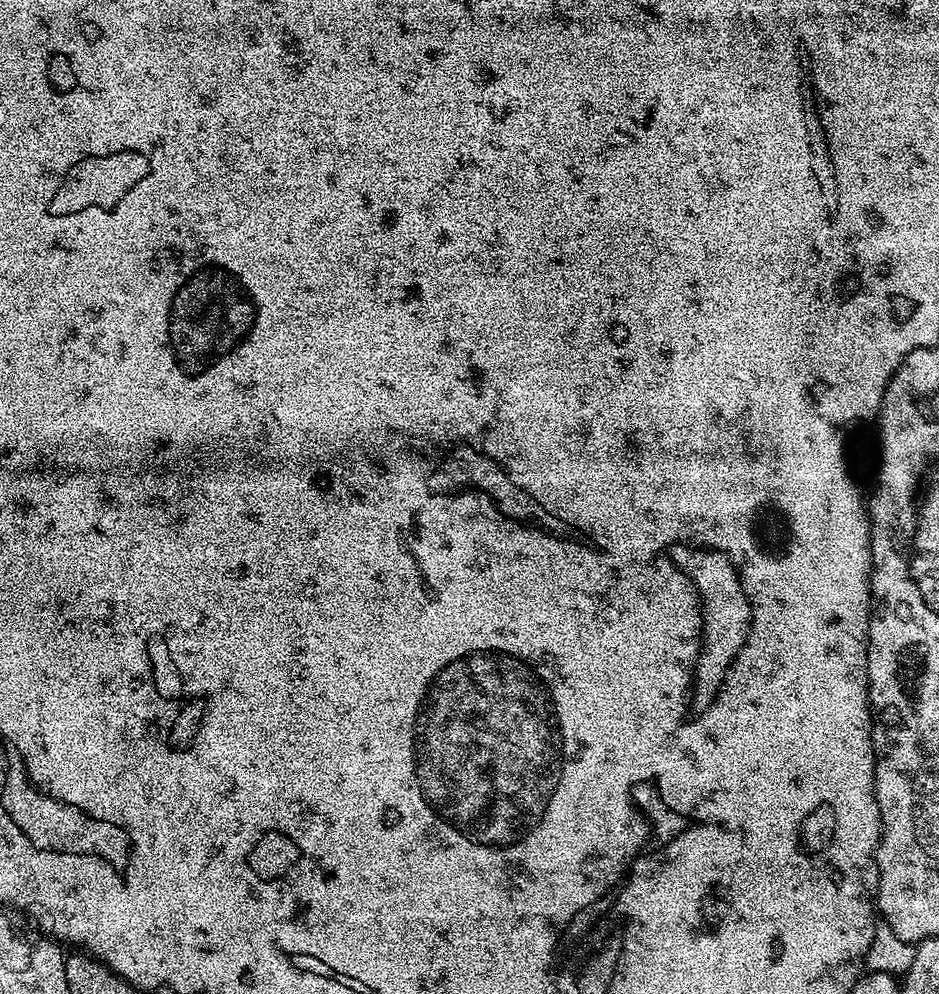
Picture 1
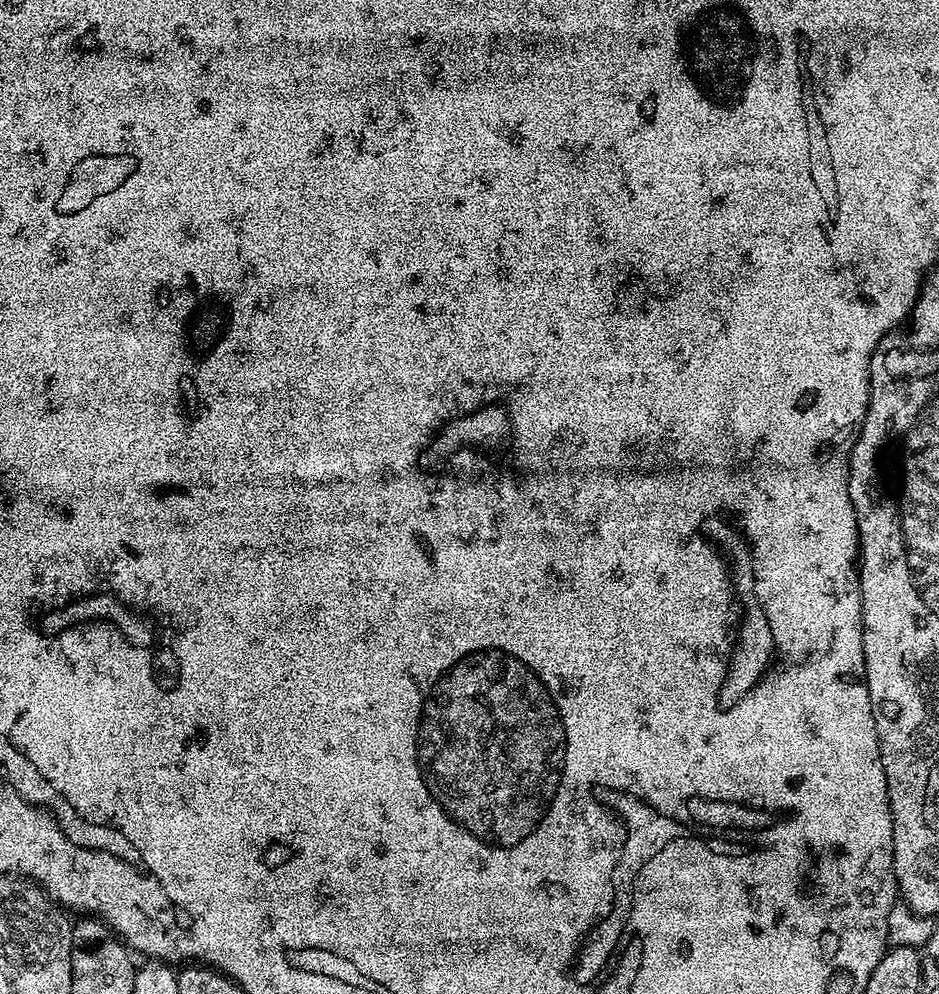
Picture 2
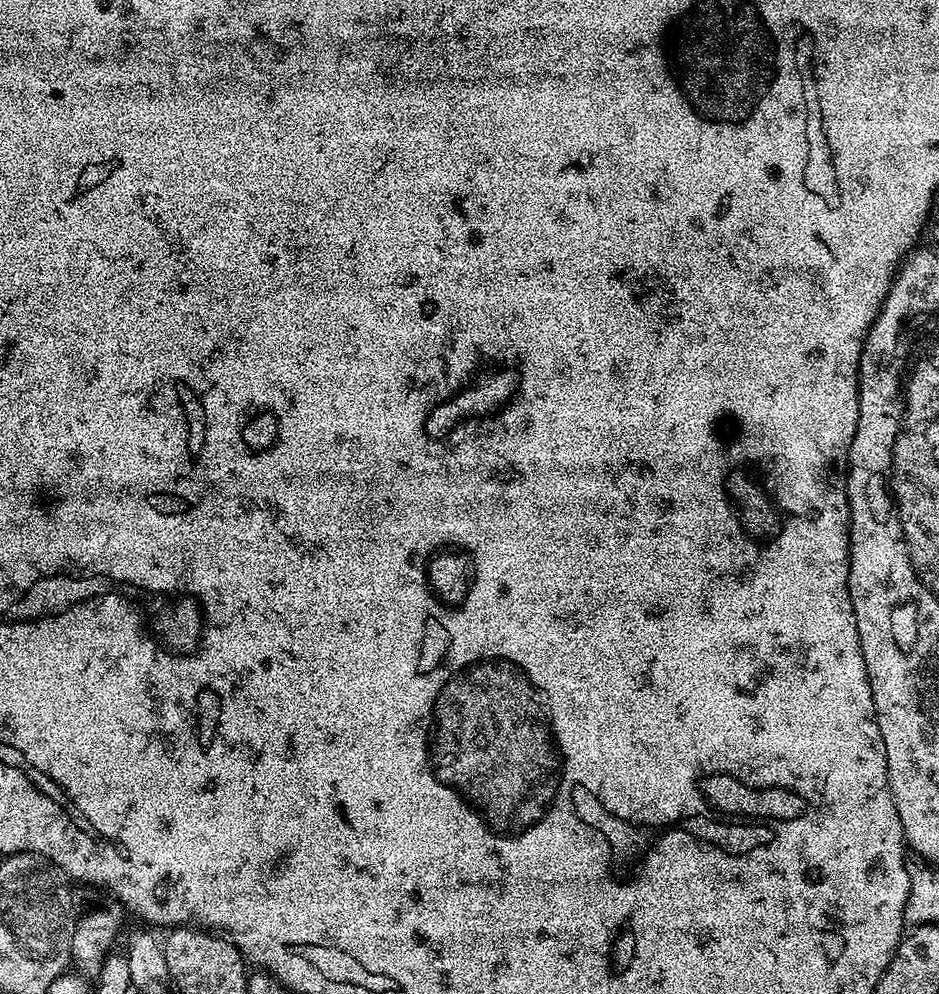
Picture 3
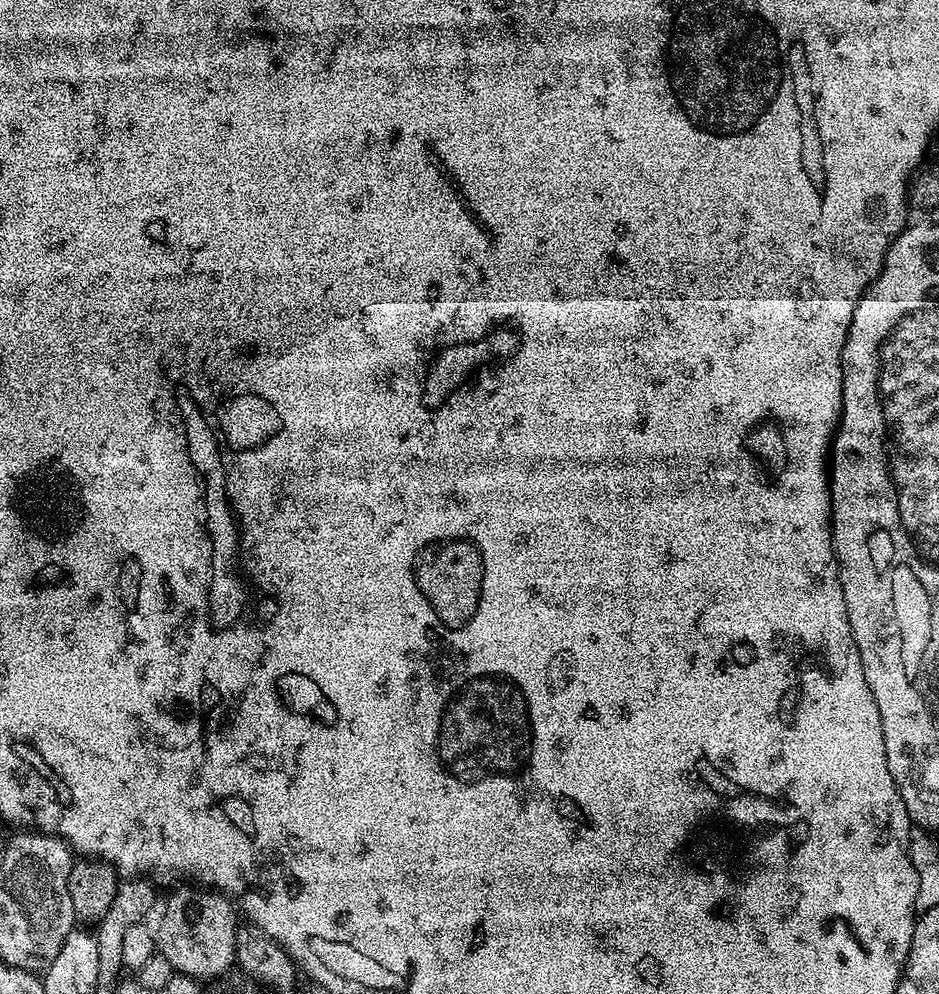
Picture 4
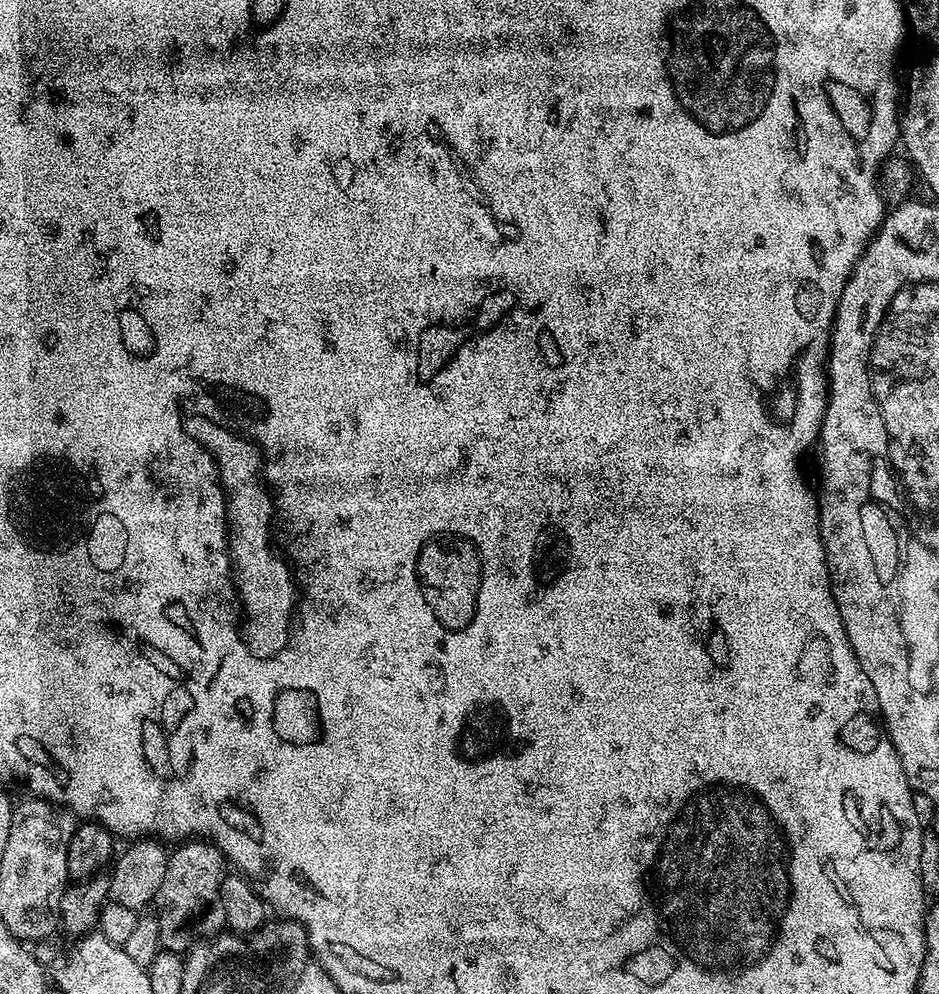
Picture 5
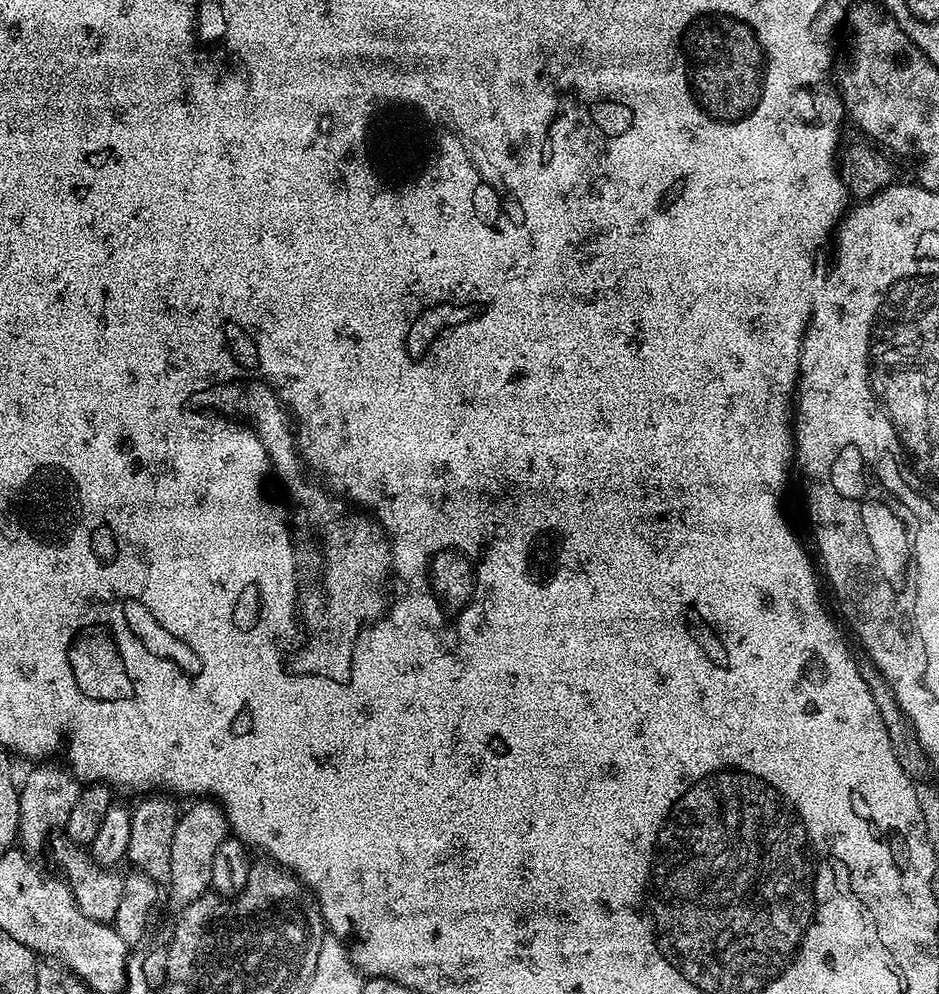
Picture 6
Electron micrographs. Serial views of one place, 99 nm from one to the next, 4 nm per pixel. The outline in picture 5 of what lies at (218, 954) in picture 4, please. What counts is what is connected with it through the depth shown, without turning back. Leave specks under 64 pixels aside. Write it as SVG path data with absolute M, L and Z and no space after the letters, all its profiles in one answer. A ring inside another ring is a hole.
M193 838L171 849L166 875L162 877L162 886L158 886L154 901L155 907L160 907L160 942L167 951L187 953L194 943L193 938L211 938L225 927L224 897L220 895L220 883L225 875L223 854L217 844L207 839Z

